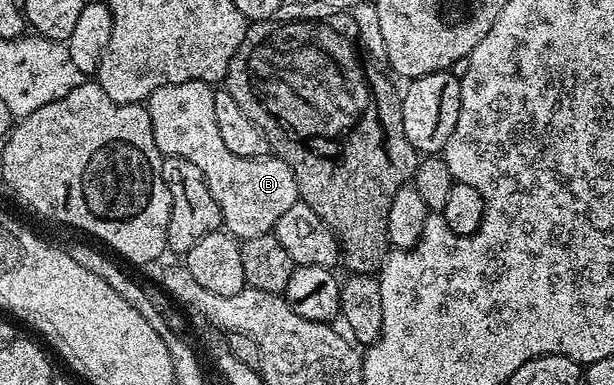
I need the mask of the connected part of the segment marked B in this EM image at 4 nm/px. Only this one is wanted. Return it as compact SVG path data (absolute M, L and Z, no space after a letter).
M210 82L167 83L167 87L159 87L150 95L147 108L155 147L165 157L187 159L203 171L207 191L219 203L224 232L232 237L246 241L272 233L279 218L299 200L295 175L284 159L276 155L243 159L243 155L234 155L225 146L215 119L215 89Z

